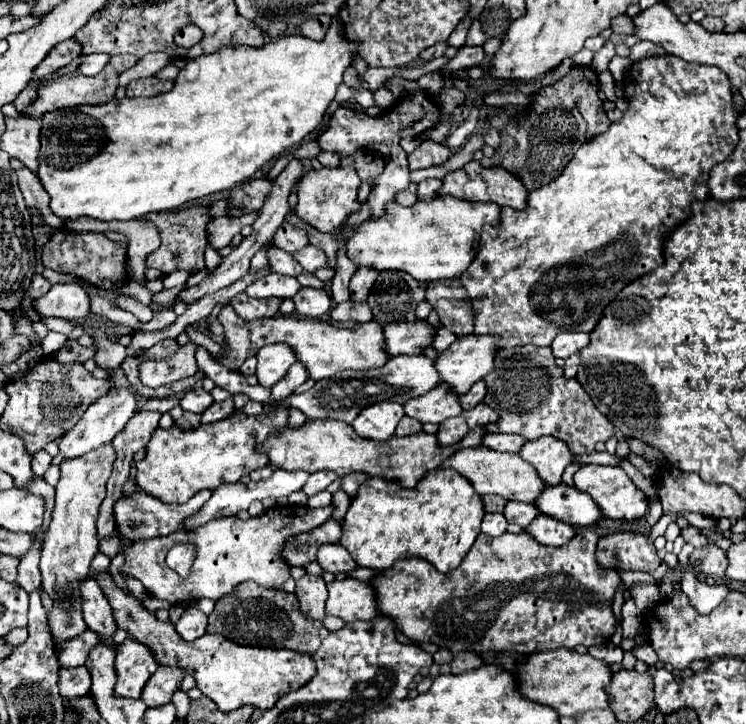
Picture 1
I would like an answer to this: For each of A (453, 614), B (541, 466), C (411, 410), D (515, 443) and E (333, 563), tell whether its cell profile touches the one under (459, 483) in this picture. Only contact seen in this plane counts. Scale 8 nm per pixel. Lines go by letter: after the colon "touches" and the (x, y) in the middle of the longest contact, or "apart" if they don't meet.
A: touches (431, 563)
B: apart
C: apart
D: apart
E: touches (348, 552)

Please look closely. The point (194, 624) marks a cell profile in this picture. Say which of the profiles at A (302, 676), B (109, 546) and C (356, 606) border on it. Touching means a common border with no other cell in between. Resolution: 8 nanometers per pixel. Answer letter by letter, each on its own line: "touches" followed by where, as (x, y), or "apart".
A: touches (185, 639)
B: apart
C: apart

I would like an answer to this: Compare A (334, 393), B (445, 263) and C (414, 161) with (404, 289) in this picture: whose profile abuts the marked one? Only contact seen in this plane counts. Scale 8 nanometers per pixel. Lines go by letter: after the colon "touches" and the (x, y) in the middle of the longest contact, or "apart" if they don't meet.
A: apart
B: touches (406, 274)
C: apart

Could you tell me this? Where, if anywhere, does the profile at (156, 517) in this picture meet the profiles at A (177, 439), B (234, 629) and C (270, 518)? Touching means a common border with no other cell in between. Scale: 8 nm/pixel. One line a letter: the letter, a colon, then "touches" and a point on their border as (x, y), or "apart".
A: touches (172, 503)
B: apart
C: touches (156, 535)

